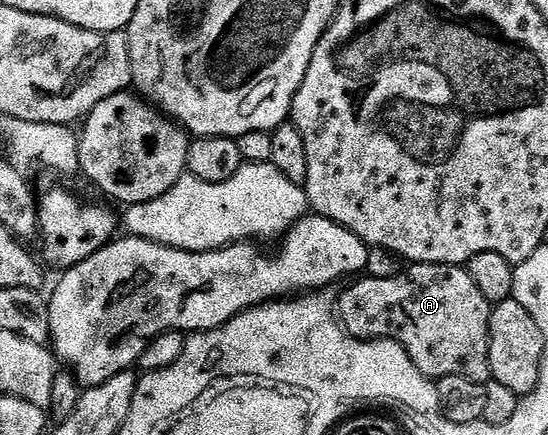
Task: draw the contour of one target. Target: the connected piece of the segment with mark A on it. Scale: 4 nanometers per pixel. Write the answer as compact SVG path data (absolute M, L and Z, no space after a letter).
M410 264L403 274L391 278L359 277L339 298L336 298L336 317L343 330L351 338L371 342L377 338L390 338L412 356L412 364L420 368L424 376L432 380L444 376L468 376L483 384L491 381L490 376L490 312L492 304L476 283L472 281L469 269L461 266L440 264Z

